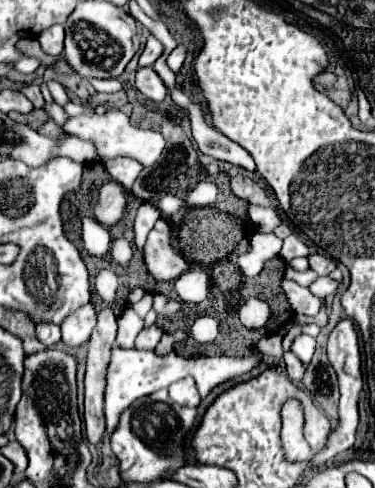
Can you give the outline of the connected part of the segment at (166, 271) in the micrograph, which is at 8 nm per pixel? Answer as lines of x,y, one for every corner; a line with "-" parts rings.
150,231
146,249
144,249
144,263
148,273
154,277
156,283
164,281
174,281
182,273
190,269
190,261
182,257
180,251
176,251
170,243
170,233
160,233
160,231

